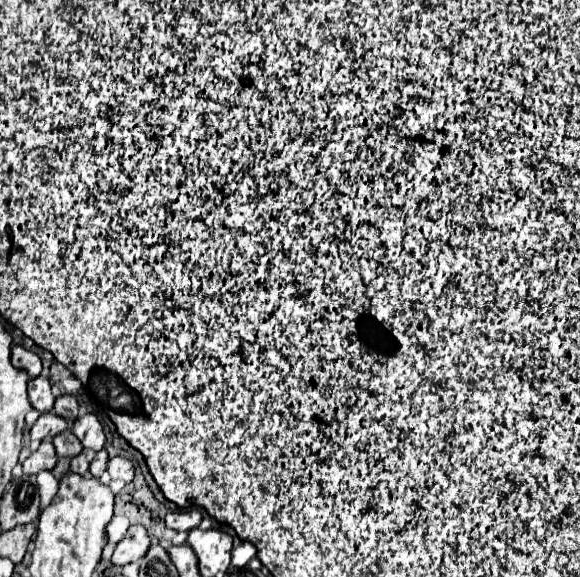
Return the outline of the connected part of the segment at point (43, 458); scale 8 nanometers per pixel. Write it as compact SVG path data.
M44 440L40 444L40 448L24 460L22 466L24 466L24 474L38 474L42 470L52 470L56 466L56 462L58 462L58 456L56 456L52 442Z

